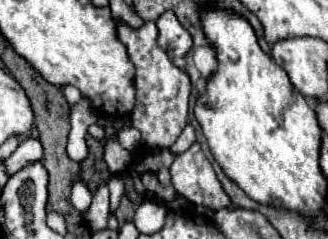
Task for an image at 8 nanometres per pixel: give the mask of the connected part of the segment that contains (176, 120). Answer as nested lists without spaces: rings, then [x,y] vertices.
[[[147,21],[141,29],[129,29],[119,25],[117,29],[121,43],[127,47],[127,55],[135,65],[135,107],[131,113],[131,123],[141,131],[141,139],[149,147],[171,147],[187,125],[191,81],[185,71],[173,65],[167,53],[157,45],[157,25]]]

